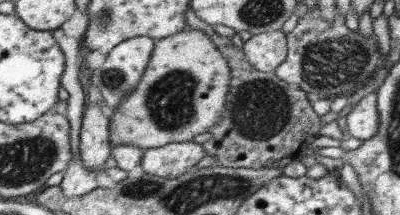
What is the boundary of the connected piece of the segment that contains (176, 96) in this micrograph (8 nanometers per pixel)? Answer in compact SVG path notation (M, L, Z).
M186 29L177 35L157 40L150 59L137 89L115 111L109 120L110 144L116 146L136 146L145 152L151 148L166 147L172 143L192 142L195 136L211 133L221 123L224 112L229 106L232 70L222 52L216 48L210 35L204 31Z

